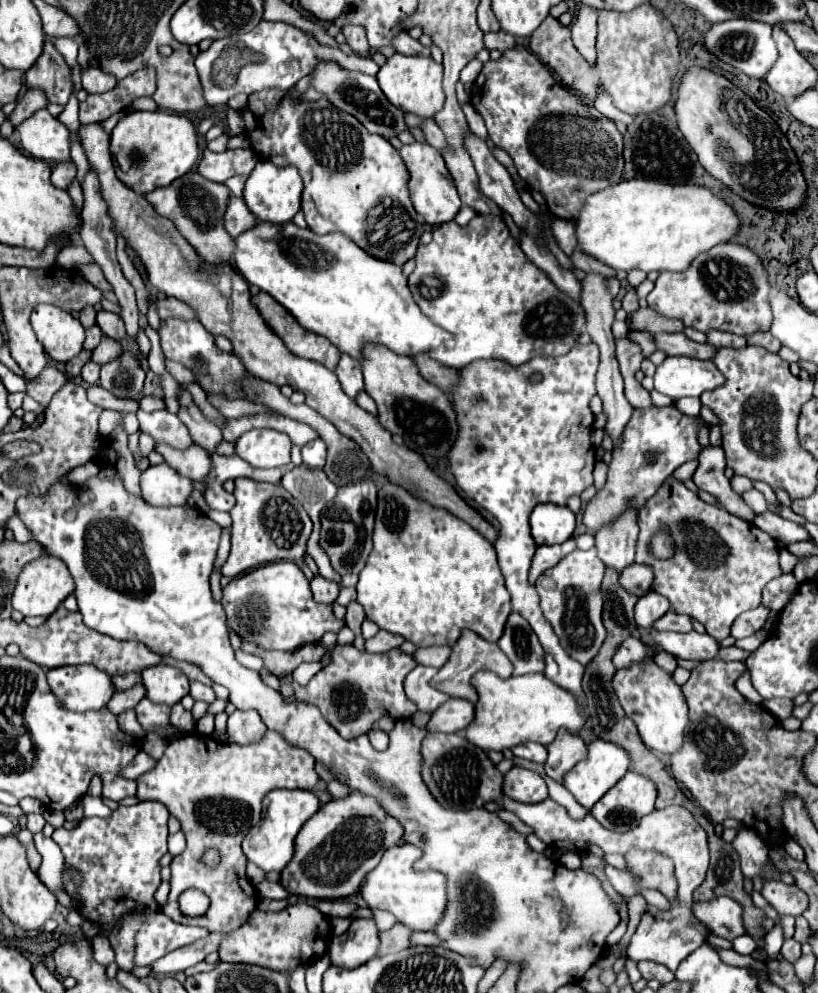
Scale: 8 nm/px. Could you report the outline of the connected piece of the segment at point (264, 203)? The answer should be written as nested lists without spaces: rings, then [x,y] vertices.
[[[257,161],[255,169],[251,171],[251,175],[245,183],[243,201],[247,203],[247,207],[259,221],[287,223],[301,209],[301,191],[303,191],[303,183],[301,183],[299,171],[295,167],[291,167],[291,165],[275,167],[271,161]]]

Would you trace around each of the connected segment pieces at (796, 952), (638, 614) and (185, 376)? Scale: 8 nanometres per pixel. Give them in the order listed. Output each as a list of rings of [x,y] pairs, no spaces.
[[[793,937],[791,939],[785,939],[783,947],[781,947],[781,955],[789,961],[789,963],[795,963],[799,957],[801,957],[801,943],[795,941]]]
[[[651,591],[651,593],[643,595],[637,601],[637,605],[635,605],[635,621],[637,621],[639,627],[649,629],[649,627],[653,627],[653,623],[659,617],[663,617],[669,611],[669,607],[671,605],[669,605],[669,601],[663,595]]]
[[[169,361],[169,363],[167,363],[167,369],[171,371],[171,375],[173,375],[179,383],[195,383],[195,381],[197,381],[197,379],[195,379],[195,373],[193,373],[191,369],[183,367],[181,363]]]

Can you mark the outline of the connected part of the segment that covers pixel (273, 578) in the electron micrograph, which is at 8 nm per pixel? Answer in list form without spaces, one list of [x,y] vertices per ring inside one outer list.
[[[273,561],[267,565],[261,565],[257,569],[251,569],[249,573],[243,573],[235,577],[229,585],[223,587],[223,601],[221,601],[229,627],[241,637],[259,643],[265,649],[279,649],[279,651],[293,651],[309,641],[319,641],[325,631],[339,633],[341,621],[335,619],[333,609],[329,605],[319,605],[313,601],[309,581],[303,575],[303,571],[293,561]]]

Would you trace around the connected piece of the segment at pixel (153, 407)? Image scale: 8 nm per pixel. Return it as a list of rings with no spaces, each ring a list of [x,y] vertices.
[[[147,395],[141,399],[141,409],[143,411],[157,411],[157,409],[163,409],[165,407],[165,401],[161,397],[155,397],[155,395]]]

